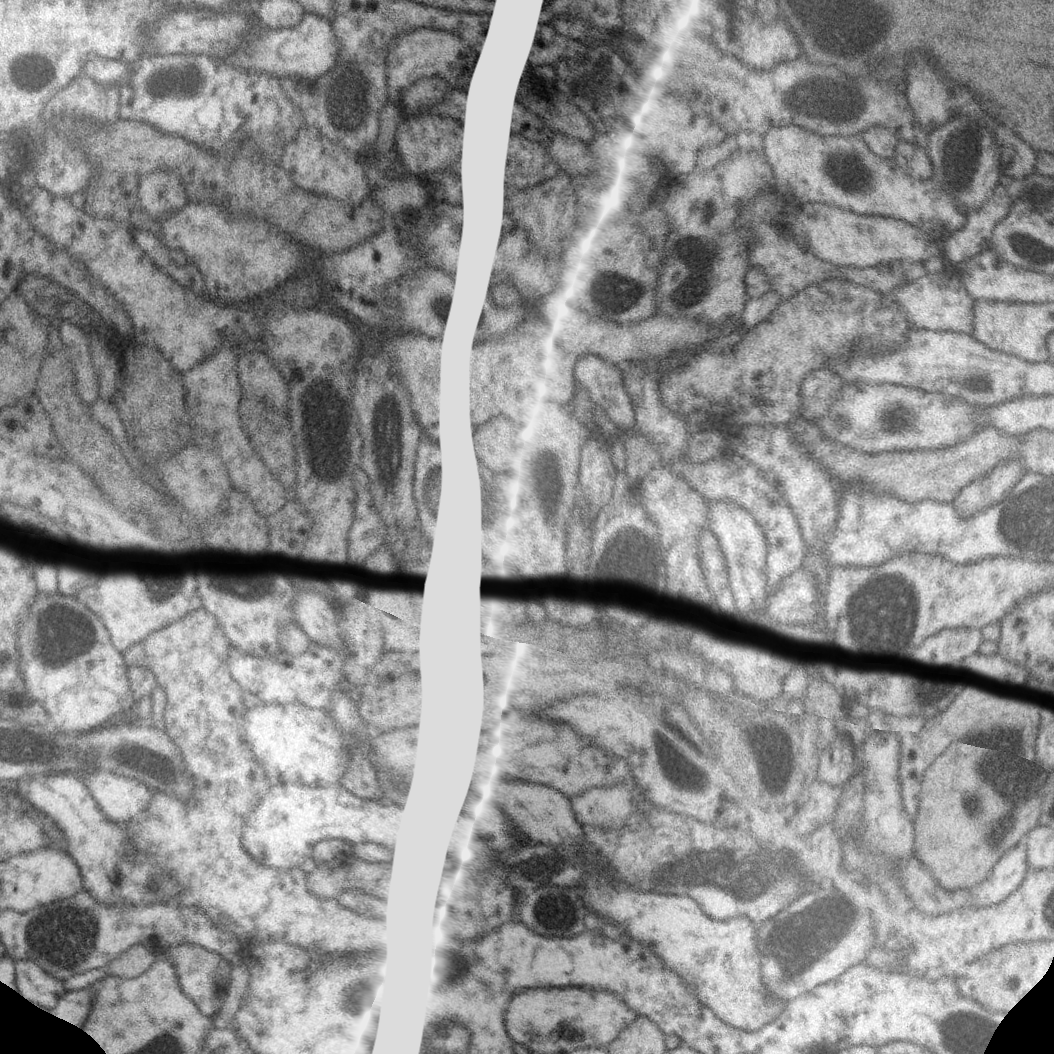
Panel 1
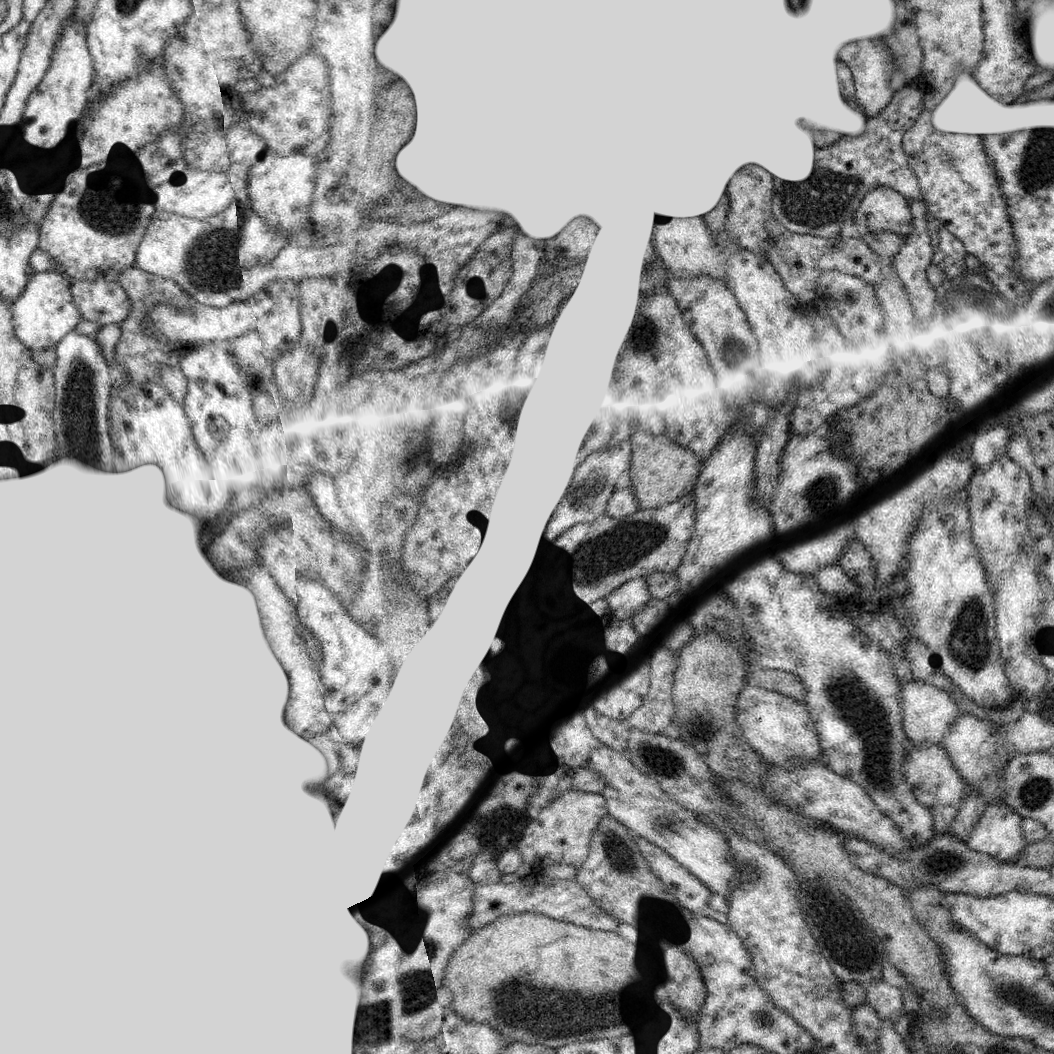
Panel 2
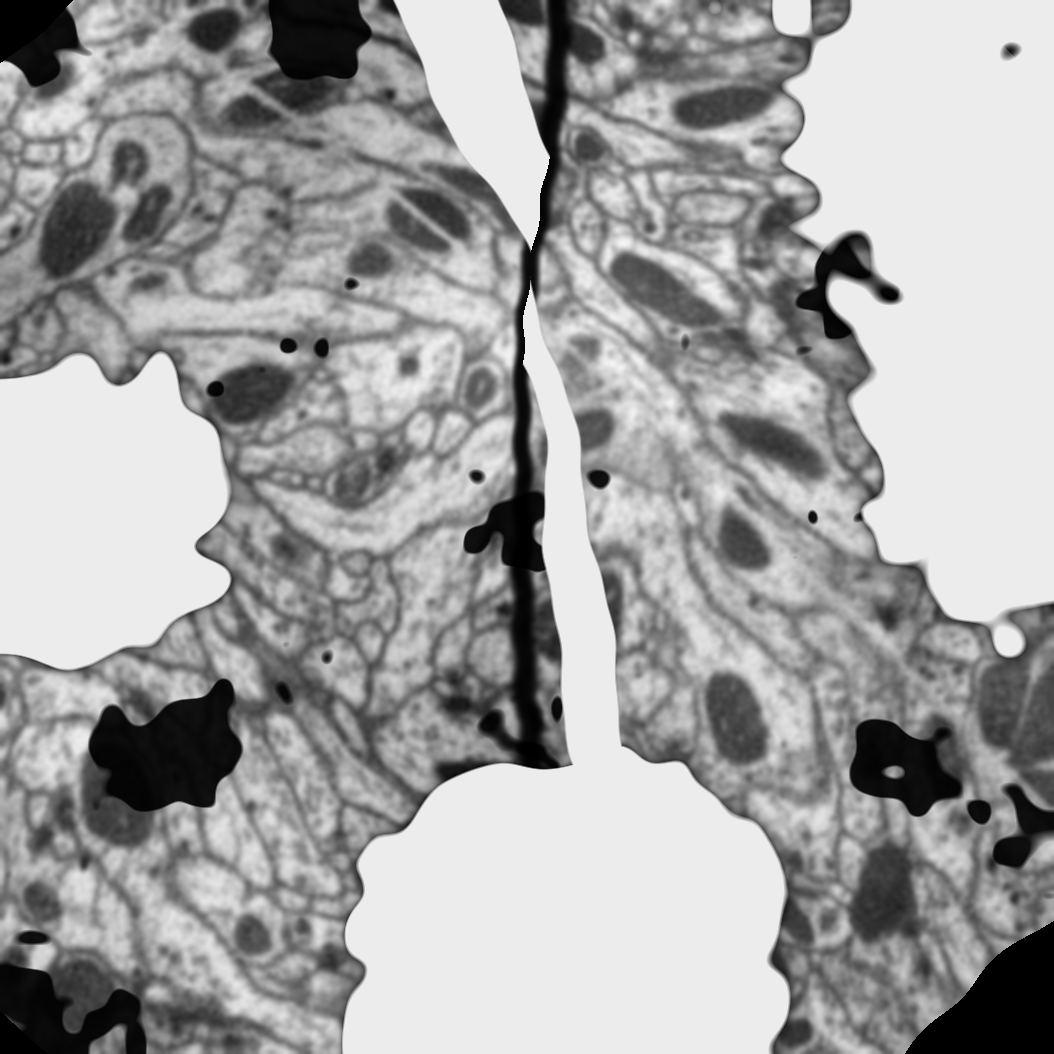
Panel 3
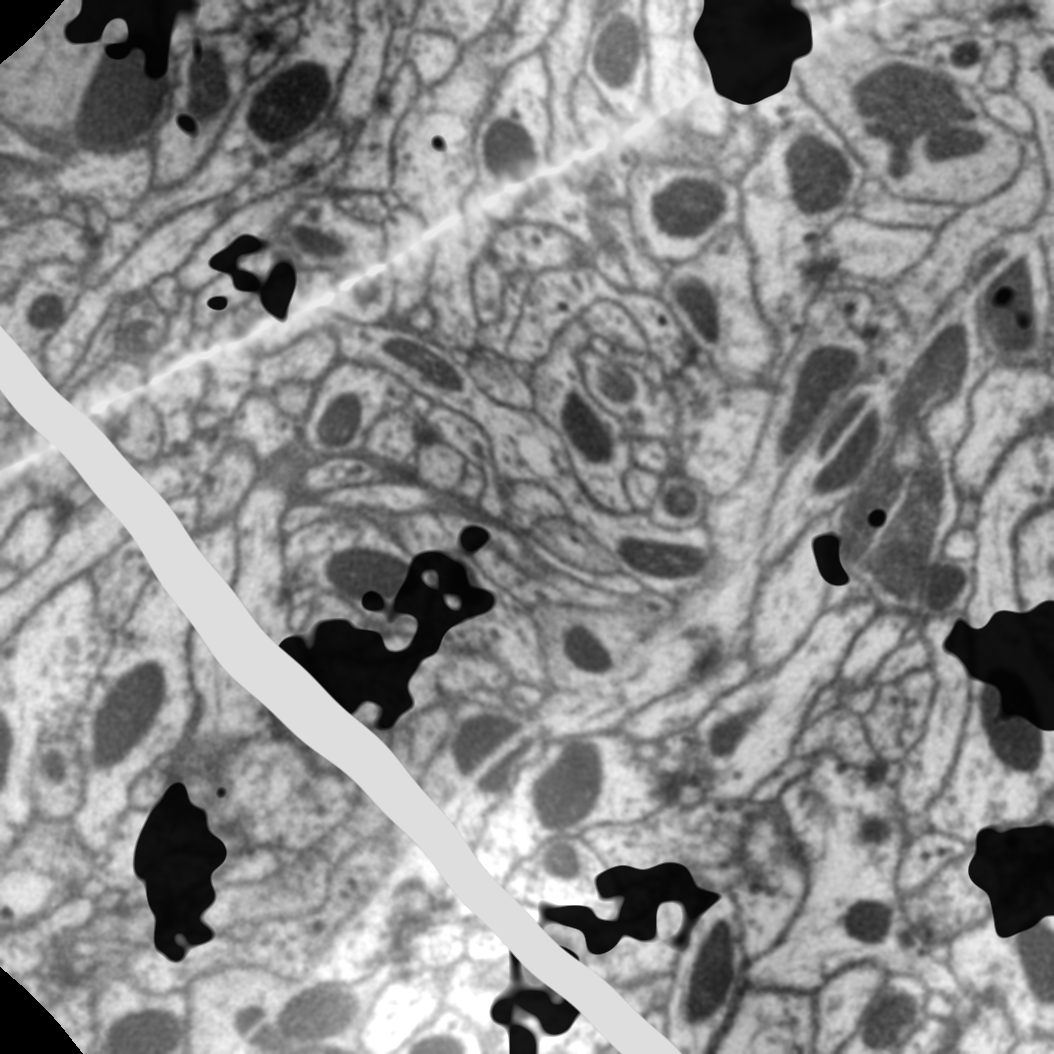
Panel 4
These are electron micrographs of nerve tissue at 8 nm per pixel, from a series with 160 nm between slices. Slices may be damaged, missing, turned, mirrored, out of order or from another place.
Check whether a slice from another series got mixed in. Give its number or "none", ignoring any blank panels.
none

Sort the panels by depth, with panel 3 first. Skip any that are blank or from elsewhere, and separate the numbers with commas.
3, 4, 1, 2

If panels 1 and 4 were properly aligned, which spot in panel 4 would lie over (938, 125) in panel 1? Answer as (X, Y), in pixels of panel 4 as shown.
(264, 10)

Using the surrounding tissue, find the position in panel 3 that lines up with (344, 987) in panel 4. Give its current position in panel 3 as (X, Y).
(978, 688)

